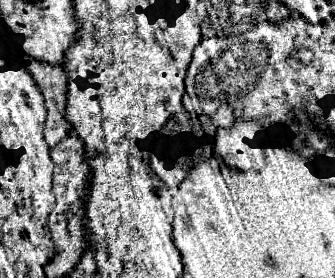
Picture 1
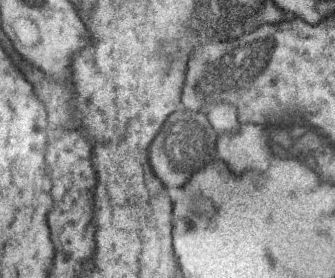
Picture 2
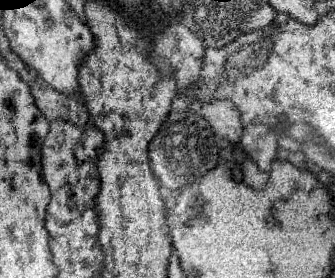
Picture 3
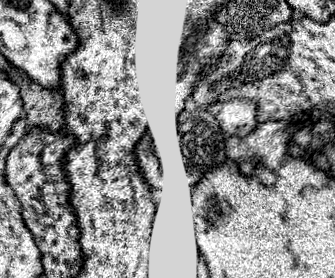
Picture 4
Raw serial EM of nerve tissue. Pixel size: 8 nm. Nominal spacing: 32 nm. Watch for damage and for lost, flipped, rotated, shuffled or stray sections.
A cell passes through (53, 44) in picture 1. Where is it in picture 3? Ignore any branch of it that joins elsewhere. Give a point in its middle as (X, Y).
(45, 33)

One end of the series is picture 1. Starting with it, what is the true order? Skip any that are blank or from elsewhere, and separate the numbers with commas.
1, 2, 4, 3

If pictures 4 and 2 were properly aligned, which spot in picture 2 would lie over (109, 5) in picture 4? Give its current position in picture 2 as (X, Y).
(122, 3)

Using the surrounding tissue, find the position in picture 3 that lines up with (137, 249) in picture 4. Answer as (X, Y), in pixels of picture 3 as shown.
(157, 246)

